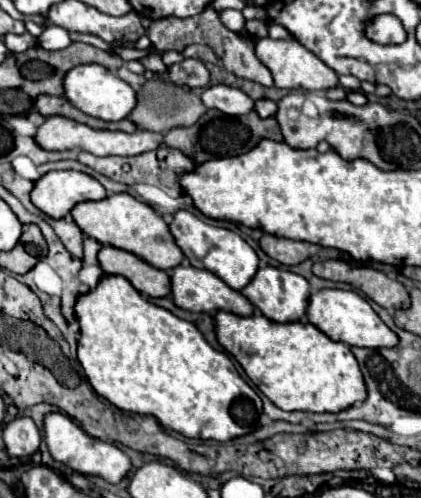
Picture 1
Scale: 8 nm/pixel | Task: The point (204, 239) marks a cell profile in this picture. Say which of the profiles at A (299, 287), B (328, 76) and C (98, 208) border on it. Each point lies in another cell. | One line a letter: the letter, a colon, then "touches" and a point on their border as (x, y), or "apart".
A: touches (250, 280)
B: apart
C: touches (175, 242)

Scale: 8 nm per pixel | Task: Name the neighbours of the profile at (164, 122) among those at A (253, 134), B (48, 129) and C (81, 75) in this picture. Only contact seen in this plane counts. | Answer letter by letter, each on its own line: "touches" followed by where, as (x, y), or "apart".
A: touches (186, 126)
B: touches (150, 130)
C: touches (135, 103)

